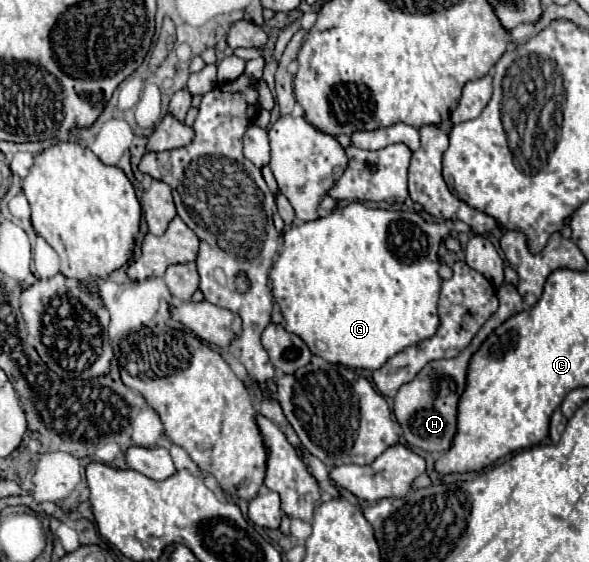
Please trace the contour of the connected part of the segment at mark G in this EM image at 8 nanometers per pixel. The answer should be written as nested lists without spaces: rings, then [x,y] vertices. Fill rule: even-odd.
[[[357,201],[345,205],[343,209],[333,211],[327,217],[321,217],[321,219],[315,219],[315,221],[307,221],[307,223],[303,223],[299,227],[291,227],[283,235],[283,239],[285,239],[285,251],[279,255],[279,259],[273,265],[271,275],[269,275],[273,297],[279,303],[281,313],[283,313],[283,319],[285,319],[285,329],[289,333],[299,335],[309,345],[309,349],[313,351],[313,355],[319,355],[319,357],[323,357],[329,363],[341,363],[341,365],[351,367],[351,369],[371,369],[371,371],[383,367],[387,359],[391,359],[393,355],[397,355],[405,347],[415,345],[415,343],[419,343],[423,339],[433,337],[435,331],[437,331],[437,327],[439,327],[437,301],[439,301],[439,289],[441,289],[441,277],[437,273],[439,267],[441,267],[441,263],[439,263],[439,257],[437,257],[437,249],[439,249],[441,241],[445,239],[445,235],[451,229],[453,229],[453,223],[451,221],[447,221],[447,223],[429,223],[429,221],[425,221],[415,211],[371,209],[371,207],[365,207],[363,203],[357,203]]]

